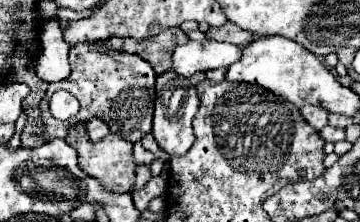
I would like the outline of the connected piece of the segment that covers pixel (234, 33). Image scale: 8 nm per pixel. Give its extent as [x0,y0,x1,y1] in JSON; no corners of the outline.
[205,21,255,47]

